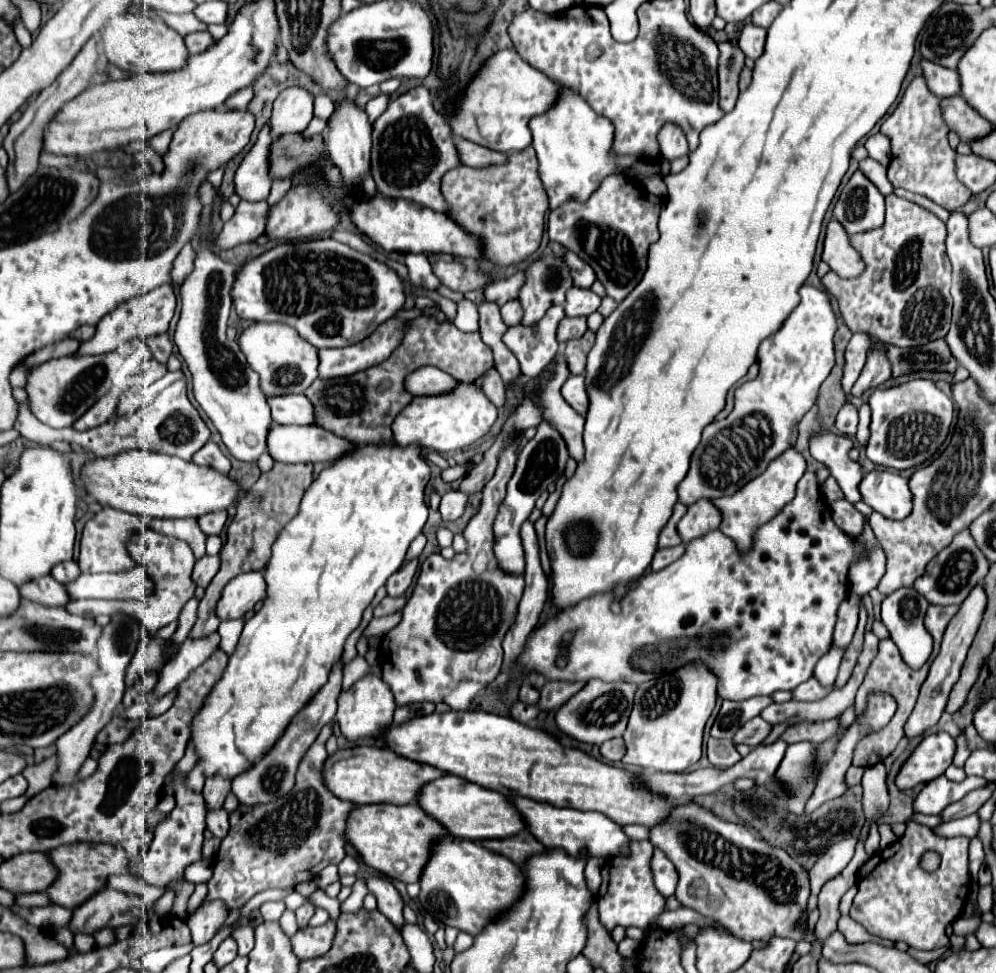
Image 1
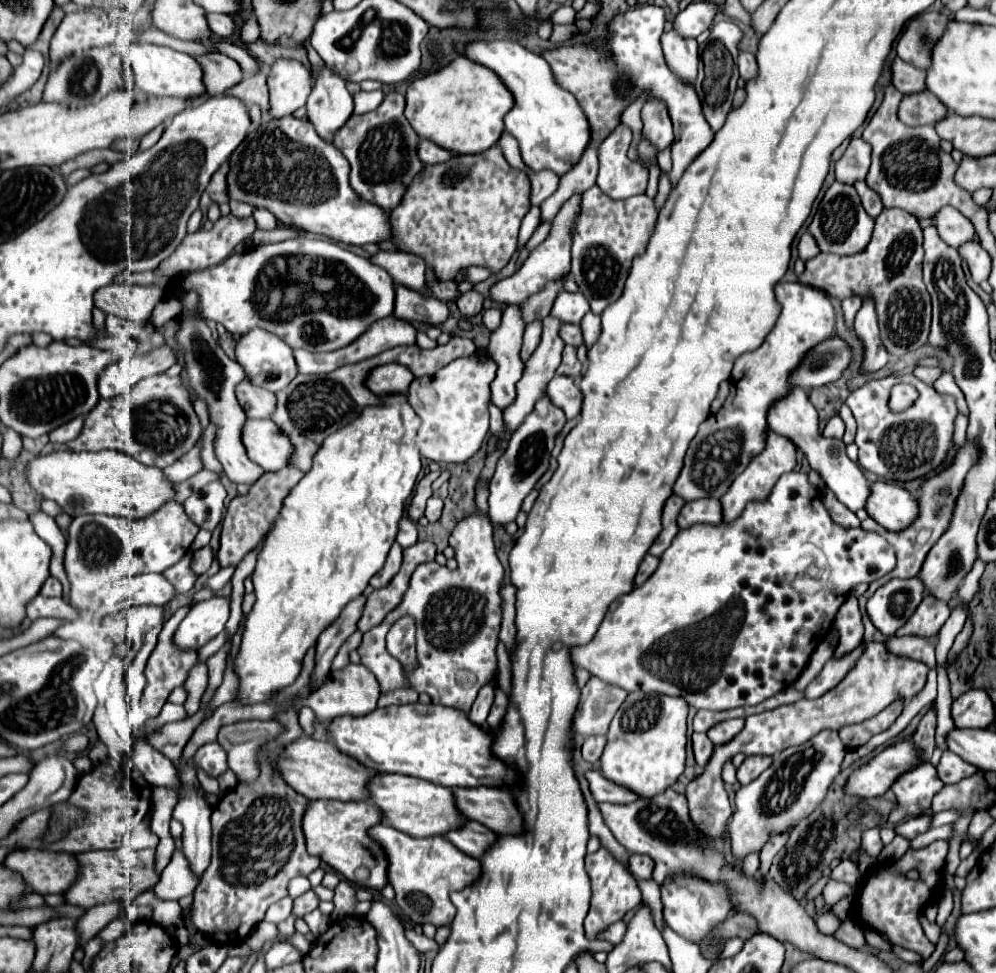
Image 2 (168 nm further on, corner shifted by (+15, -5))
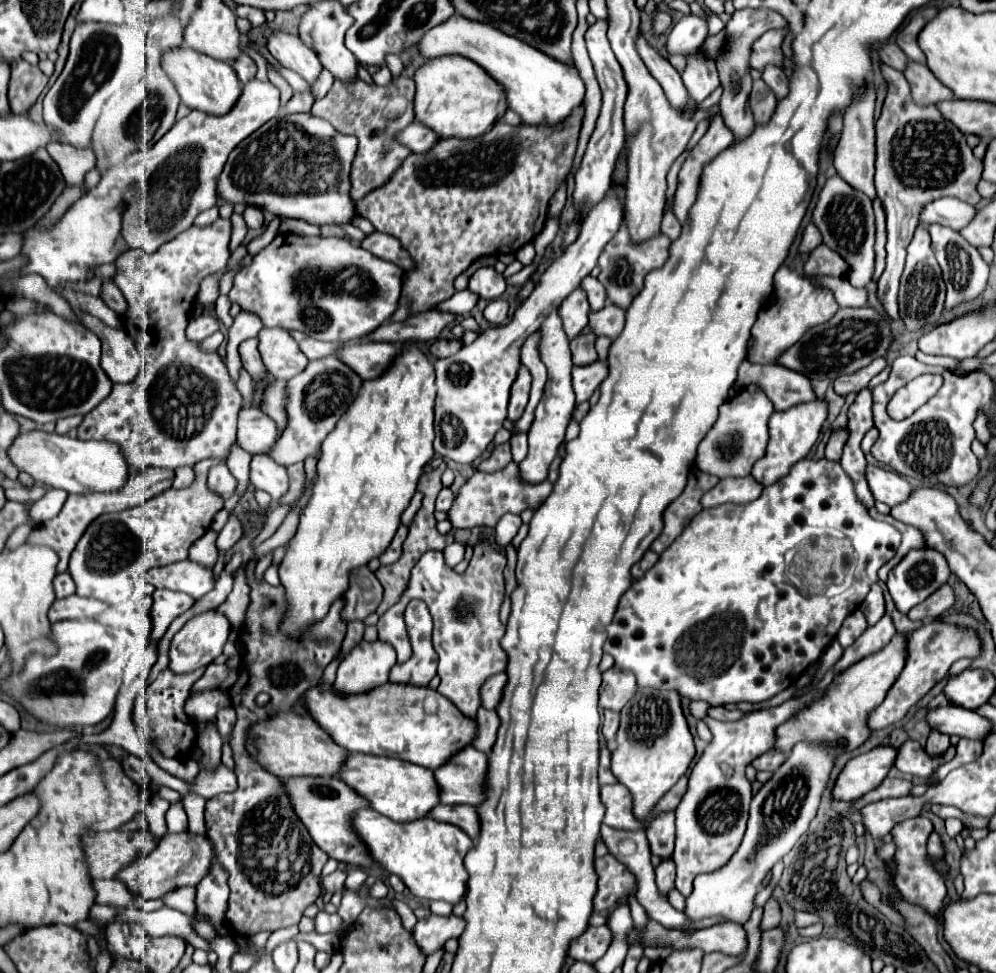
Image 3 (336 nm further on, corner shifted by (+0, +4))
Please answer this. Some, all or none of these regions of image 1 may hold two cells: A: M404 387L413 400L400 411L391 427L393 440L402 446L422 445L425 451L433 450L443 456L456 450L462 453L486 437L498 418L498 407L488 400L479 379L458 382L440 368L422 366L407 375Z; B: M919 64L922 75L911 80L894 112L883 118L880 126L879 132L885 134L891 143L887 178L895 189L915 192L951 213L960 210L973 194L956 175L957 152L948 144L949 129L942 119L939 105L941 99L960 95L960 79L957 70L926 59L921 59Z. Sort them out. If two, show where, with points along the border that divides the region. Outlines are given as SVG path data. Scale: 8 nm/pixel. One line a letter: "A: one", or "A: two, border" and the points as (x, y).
A: two, border (458, 382), (447, 392), (415, 395), (413, 397)
B: two, border (922, 75), (926, 86), (941, 98)

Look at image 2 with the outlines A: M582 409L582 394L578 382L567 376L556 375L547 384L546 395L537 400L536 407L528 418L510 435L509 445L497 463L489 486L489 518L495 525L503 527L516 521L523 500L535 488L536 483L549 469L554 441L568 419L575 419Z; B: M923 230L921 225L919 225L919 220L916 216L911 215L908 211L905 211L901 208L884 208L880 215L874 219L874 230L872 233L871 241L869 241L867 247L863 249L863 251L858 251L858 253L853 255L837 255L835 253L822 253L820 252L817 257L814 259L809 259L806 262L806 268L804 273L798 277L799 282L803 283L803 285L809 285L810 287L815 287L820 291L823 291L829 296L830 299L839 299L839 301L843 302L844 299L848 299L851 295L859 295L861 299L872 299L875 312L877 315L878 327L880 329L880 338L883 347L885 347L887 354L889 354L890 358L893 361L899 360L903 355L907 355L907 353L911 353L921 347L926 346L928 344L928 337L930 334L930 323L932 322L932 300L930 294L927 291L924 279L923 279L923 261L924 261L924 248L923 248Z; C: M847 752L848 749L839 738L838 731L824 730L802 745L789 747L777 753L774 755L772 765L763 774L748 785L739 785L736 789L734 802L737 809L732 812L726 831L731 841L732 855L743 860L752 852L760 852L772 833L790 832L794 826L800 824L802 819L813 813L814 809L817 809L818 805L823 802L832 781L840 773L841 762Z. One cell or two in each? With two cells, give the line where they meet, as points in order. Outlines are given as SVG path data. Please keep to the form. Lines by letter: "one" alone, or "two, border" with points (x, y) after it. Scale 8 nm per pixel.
A: two, border (547, 394), (548, 399), (562, 411), (567, 420)
B: one
C: one

